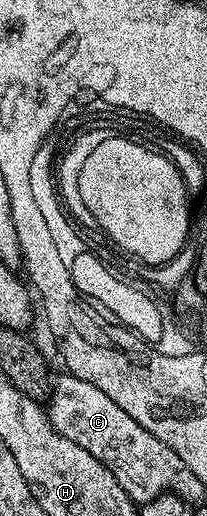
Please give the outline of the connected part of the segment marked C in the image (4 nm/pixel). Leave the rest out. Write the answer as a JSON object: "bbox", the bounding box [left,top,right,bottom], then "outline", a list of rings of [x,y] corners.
{"bbox":[46,374,174,489],"outline":[[[71,374],[63,375],[51,381],[47,393],[46,415],[53,430],[70,438],[70,442],[82,446],[82,450],[101,460],[116,475],[116,481],[120,485],[133,484],[140,488],[143,484],[152,484],[156,480],[157,489],[167,489],[168,479],[172,476],[172,464],[174,465],[172,448],[166,446],[166,442],[154,438],[150,430],[138,426],[138,422],[134,422],[134,418],[130,418],[130,414],[126,414],[118,402],[106,398],[98,386]]]}

